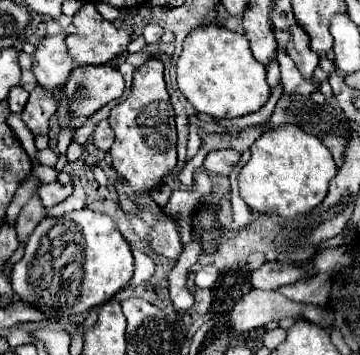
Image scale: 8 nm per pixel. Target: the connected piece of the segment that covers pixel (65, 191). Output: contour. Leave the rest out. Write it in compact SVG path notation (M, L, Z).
M55 181L55 183L39 187L39 199L45 205L45 209L51 209L57 203L61 203L63 199L67 199L71 195L71 191L73 191L71 183L69 185L61 185L59 181Z

